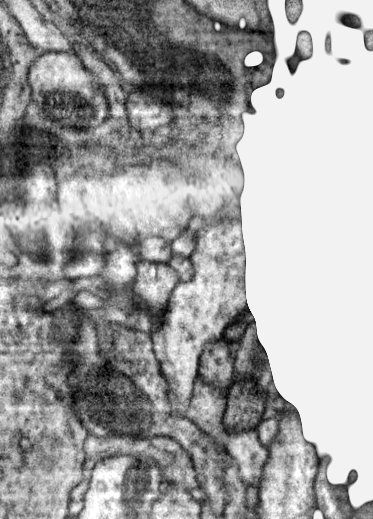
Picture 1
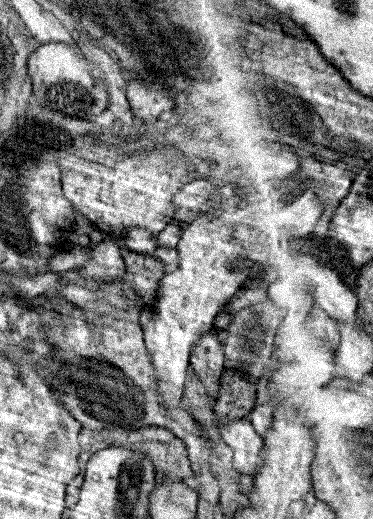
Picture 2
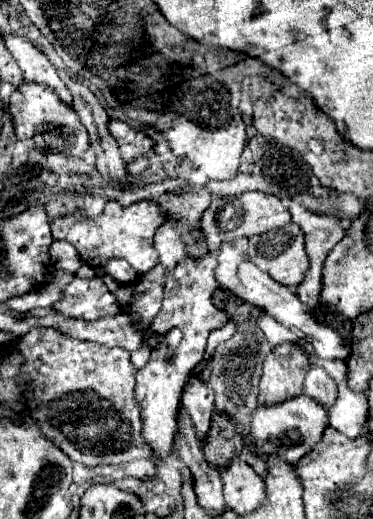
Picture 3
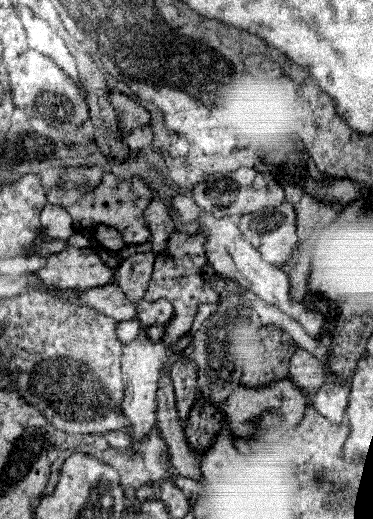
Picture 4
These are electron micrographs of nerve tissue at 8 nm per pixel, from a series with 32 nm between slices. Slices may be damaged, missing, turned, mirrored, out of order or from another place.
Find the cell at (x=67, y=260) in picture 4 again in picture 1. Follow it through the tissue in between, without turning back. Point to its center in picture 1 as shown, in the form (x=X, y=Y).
(x=123, y=264)

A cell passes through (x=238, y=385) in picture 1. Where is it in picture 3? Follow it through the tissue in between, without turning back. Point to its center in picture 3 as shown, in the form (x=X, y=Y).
(x=224, y=441)

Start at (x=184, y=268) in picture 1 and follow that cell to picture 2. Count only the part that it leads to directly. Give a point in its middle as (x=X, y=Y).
(x=169, y=256)

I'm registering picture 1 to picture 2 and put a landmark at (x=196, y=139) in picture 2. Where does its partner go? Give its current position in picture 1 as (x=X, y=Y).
(x=193, y=156)

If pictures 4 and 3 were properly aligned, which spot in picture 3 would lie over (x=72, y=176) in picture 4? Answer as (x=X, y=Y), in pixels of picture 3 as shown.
(x=76, y=209)

